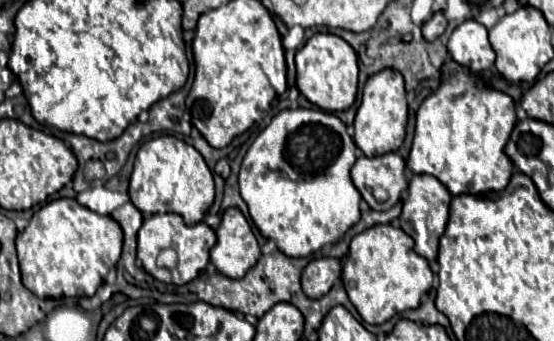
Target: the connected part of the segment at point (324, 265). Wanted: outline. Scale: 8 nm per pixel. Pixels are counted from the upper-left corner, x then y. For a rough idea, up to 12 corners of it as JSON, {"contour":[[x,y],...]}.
{"contour":[[313,259],[303,269],[307,297],[319,299],[341,277],[339,259]]}

